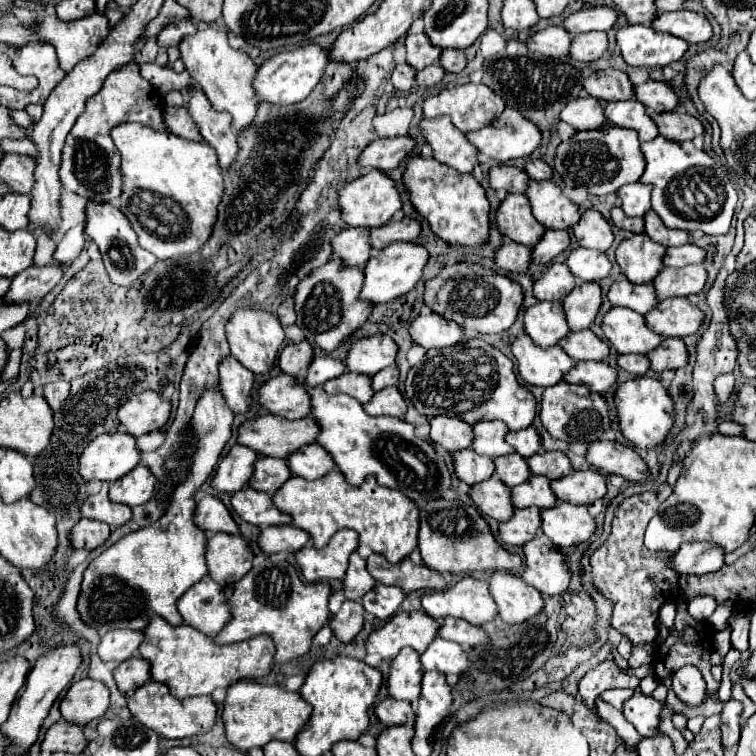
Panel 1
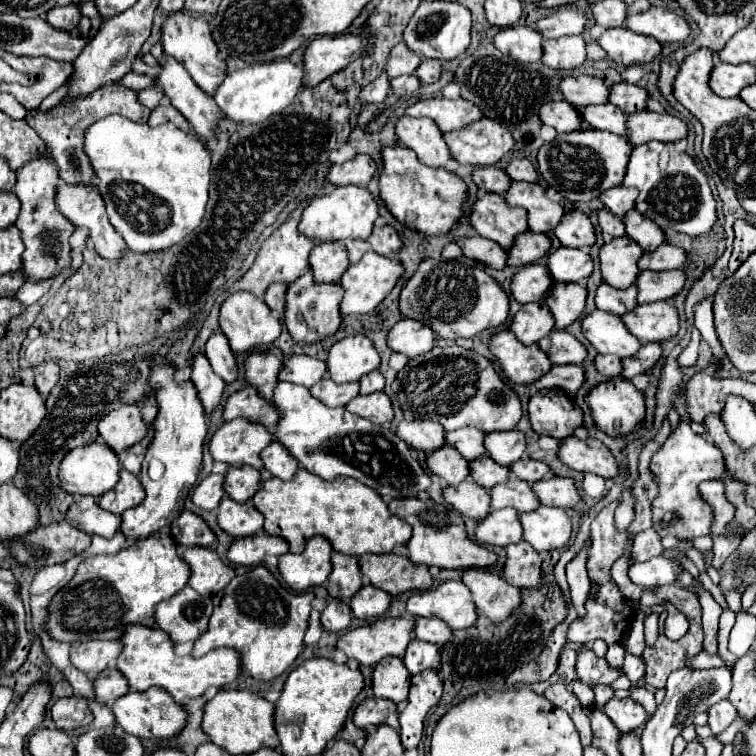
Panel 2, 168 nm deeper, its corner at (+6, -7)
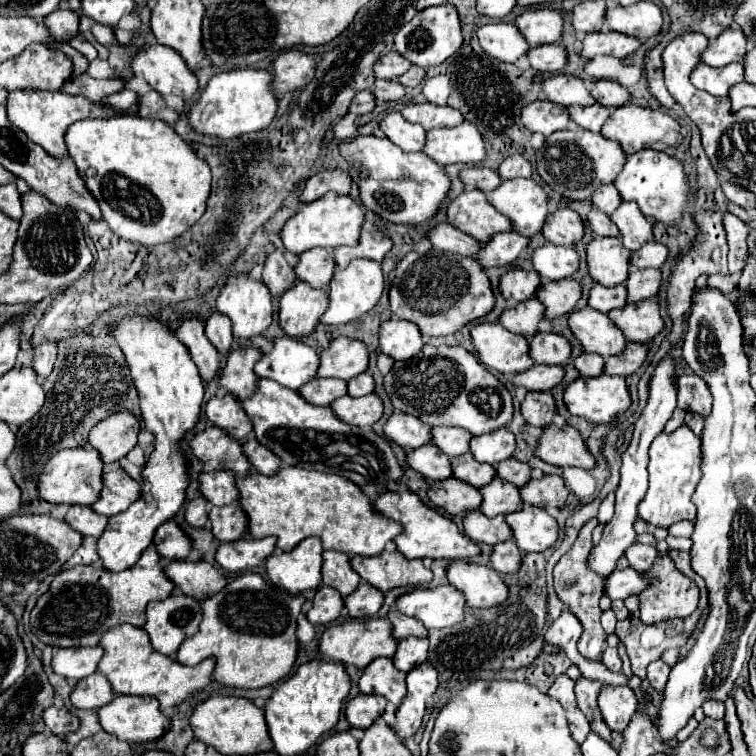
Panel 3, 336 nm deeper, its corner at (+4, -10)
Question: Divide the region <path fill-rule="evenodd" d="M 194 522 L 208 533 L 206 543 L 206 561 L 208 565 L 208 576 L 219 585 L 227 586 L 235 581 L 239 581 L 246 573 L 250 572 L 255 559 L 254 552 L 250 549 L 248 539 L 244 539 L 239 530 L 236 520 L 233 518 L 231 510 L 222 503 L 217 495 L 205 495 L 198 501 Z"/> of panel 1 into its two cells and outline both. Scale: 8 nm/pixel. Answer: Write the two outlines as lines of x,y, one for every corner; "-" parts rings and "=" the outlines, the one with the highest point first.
215,494
205,495
198,501
194,522
207,533
241,534
232,511
228,510
226,504
=
208,533
206,561
208,576
219,585
227,586
239,581
250,572
255,559
248,539
228,533

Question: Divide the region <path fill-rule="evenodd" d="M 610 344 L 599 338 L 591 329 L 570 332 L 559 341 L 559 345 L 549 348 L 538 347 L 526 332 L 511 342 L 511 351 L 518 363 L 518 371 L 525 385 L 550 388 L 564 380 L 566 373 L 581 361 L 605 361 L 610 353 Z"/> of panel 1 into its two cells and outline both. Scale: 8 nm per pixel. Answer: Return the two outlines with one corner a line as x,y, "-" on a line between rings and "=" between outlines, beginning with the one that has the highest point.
591,329
570,332
569,336
559,341
559,344
576,362
605,361
610,353
610,344
605,343
=
526,332
511,342
511,351
518,360
518,371
525,385
550,388
564,380
577,363
560,344
538,347

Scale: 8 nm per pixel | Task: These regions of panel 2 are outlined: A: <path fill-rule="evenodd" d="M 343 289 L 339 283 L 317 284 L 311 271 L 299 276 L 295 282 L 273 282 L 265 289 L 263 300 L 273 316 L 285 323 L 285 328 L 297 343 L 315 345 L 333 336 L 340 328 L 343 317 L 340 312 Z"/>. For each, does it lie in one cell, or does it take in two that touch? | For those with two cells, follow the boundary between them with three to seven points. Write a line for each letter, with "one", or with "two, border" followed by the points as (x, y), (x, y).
A: two, border (289, 283), (284, 294), (284, 316), (282, 319)

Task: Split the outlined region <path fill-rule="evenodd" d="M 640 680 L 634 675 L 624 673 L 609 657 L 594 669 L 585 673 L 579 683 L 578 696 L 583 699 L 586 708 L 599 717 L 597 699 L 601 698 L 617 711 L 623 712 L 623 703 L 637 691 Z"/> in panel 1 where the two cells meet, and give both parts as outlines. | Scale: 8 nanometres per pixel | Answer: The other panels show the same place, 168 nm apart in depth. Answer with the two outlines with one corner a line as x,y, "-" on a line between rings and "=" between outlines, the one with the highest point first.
609,657
594,669
585,673
579,683
578,696
583,699
586,708
599,717
597,710
597,699
601,698
602,693
607,689
630,689
637,691
640,680
634,675
624,673
614,660
=
607,689
602,693
601,699
615,707
617,711
623,712
623,703
633,695
630,689

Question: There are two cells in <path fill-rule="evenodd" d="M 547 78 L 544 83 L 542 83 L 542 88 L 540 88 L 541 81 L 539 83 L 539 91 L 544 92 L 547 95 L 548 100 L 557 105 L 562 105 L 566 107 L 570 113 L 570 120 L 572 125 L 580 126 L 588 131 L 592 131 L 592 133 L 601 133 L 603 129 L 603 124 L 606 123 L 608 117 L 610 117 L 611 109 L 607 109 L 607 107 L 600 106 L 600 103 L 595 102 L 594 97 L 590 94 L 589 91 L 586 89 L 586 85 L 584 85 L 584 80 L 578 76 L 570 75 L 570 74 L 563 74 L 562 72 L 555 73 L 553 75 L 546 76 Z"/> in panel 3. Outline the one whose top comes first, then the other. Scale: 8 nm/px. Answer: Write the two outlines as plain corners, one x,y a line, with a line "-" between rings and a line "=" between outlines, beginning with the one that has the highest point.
562,72
555,73
553,75
546,76
547,78
544,83
542,83
542,88
540,88
541,81
539,83
539,91
544,92
547,95
548,100
557,105
562,105
563,107
571,107
571,105
580,105
580,106
590,106
595,103
594,97
586,89
584,85
584,80
578,76
563,74
=
597,102
590,106
571,105
567,110
570,113
572,125
580,126
592,133
602,132
603,124
612,112
611,109
600,106

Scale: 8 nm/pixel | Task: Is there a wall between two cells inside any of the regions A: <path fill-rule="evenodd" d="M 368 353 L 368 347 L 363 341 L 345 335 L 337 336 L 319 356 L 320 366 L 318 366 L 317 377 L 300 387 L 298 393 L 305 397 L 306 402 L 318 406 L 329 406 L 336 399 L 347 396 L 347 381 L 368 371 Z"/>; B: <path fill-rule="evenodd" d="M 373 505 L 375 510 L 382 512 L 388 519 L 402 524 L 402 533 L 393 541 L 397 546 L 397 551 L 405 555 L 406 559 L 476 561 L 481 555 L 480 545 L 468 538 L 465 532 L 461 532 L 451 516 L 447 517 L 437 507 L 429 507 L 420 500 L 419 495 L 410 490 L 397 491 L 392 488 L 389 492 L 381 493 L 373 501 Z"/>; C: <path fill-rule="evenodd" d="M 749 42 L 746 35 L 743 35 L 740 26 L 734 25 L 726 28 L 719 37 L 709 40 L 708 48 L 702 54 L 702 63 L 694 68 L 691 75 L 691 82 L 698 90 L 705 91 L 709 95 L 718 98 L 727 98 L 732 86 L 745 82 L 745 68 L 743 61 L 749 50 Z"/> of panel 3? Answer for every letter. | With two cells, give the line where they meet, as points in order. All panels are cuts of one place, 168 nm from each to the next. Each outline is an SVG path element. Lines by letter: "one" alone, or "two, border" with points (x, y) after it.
A: two, border (317, 377), (342, 378), (346, 381)
B: one
C: two, border (702, 62), (716, 67), (723, 66), (732, 61), (742, 62)

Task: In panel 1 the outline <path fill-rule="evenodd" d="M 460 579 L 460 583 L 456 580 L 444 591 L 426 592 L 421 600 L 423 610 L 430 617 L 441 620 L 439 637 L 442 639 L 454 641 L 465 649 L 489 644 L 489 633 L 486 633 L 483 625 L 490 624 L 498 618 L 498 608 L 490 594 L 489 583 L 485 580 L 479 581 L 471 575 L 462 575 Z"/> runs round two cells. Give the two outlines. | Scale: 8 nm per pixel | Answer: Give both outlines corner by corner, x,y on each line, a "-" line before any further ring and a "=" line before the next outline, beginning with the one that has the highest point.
462,575
444,591
426,592
421,604
430,617
442,620
454,617
481,627
498,618
498,608
490,594
489,583
471,575
=
444,617
441,622
439,637
442,639
454,641
465,649
474,648
476,645
489,644
489,633
486,633
483,626
477,627
468,621
454,617

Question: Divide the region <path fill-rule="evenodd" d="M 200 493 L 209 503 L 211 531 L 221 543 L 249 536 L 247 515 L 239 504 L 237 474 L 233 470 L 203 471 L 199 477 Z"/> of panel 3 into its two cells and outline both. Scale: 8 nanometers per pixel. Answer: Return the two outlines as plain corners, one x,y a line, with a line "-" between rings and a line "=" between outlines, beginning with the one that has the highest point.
209,469
209,471
203,471
199,479
200,493
207,499
210,507
239,502
237,474
233,470
=
239,502
230,505
211,506
209,508
211,531
221,543
232,542
249,536
247,531
247,515

